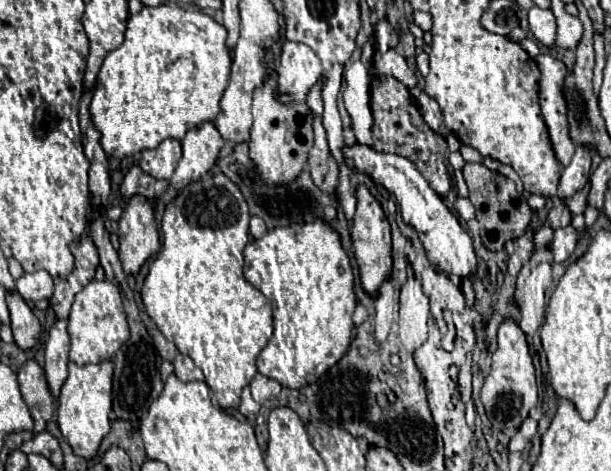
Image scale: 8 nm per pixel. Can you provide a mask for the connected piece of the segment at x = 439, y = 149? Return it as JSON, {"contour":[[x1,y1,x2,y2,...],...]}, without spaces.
{"contour":[[379,77,371,91,371,111,373,111,373,141,375,151,383,153,395,153,419,169,419,173,429,181,429,185,439,193,447,195,451,189,451,177,445,167,445,153,447,153,447,141,429,129,429,125,423,121,419,109,411,101,409,89,399,83,395,77]]}

